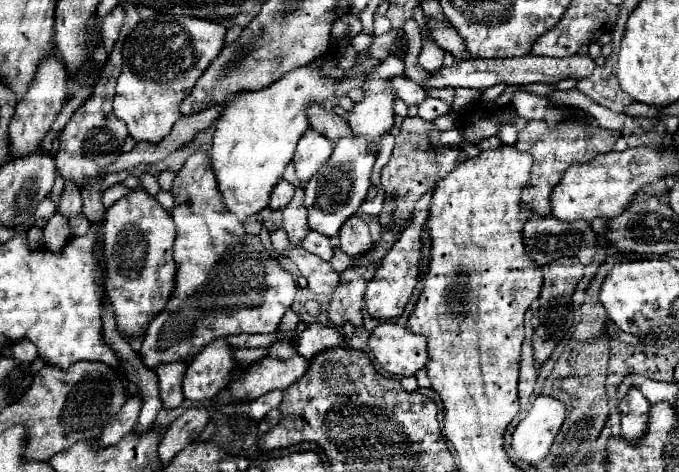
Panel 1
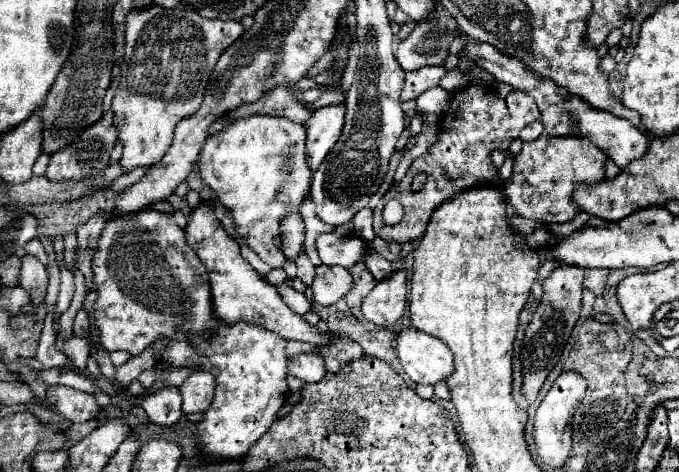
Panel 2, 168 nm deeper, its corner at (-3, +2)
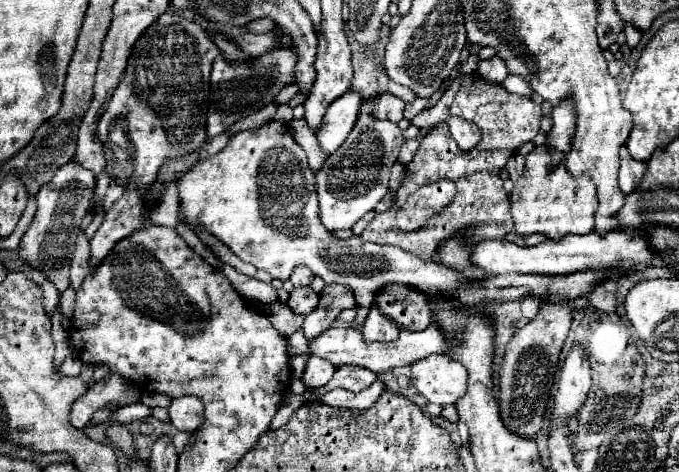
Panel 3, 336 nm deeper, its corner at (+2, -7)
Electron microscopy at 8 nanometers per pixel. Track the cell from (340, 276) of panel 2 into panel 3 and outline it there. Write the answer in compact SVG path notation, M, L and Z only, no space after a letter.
M326 284L324 290L320 292L320 302L318 306L304 318L304 336L306 340L316 338L322 334L322 330L328 330L330 324L336 320L340 310L344 308L354 308L354 292L350 286L338 286L338 284Z

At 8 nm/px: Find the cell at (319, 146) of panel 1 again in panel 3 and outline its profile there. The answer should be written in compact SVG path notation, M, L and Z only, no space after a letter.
M346 92L338 100L334 100L334 104L326 110L316 130L316 138L324 154L332 154L334 150L338 150L338 146L342 146L346 134L354 126L354 118L358 114L360 102L362 98L356 92Z

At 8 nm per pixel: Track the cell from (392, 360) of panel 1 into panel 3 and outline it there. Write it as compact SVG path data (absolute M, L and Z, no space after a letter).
M430 354L410 366L410 382L432 404L454 404L466 392L466 370L442 354Z

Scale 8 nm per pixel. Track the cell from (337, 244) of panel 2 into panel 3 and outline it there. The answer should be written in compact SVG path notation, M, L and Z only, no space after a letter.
M268 122L256 130L239 132L228 140L228 144L218 154L194 164L190 172L186 172L180 178L178 194L182 202L182 216L190 226L202 224L218 240L228 244L240 260L254 264L258 270L266 270L272 278L278 278L284 282L290 278L290 272L294 266L304 264L312 270L312 274L320 276L326 284L336 282L336 284L350 286L356 294L356 302L359 306L356 316L359 327L364 324L368 308L374 302L374 292L390 282L410 284L424 294L454 296L454 298L460 298L460 302L464 304L500 302L500 300L520 298L526 294L552 298L552 300L574 300L582 294L588 294L606 274L614 272L614 270L594 270L594 274L572 274L570 278L542 278L538 274L504 274L504 276L490 276L486 280L470 282L462 278L460 274L454 274L454 270L448 270L446 266L432 260L414 258L414 254L398 246L370 244L370 242L362 242L358 236L352 236L350 244L334 238L330 232L326 232L326 228L322 226L318 218L318 200L316 200L314 186L316 186L316 178L308 166L306 152L296 144L286 124Z

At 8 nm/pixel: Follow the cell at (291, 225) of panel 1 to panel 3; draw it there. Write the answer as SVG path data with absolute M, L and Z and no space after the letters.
M300 286L290 292L288 306L298 314L308 314L314 310L314 304L318 304L318 294L310 286Z

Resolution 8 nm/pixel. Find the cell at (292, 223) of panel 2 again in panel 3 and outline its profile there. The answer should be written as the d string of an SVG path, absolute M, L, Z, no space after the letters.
M296 266L292 276L290 276L290 282L294 286L308 286L312 282L312 274L310 274L310 270L306 266Z

